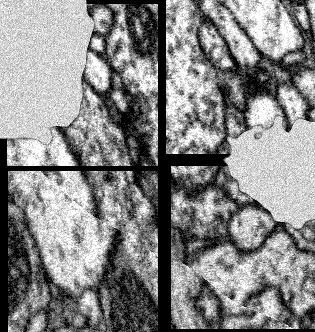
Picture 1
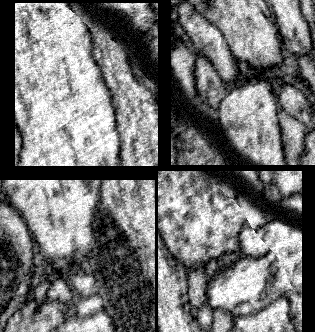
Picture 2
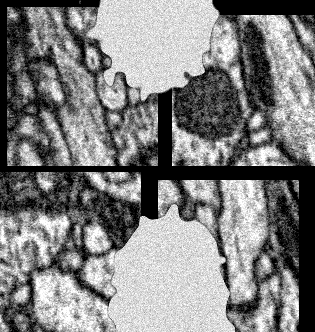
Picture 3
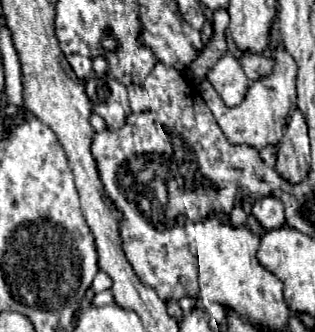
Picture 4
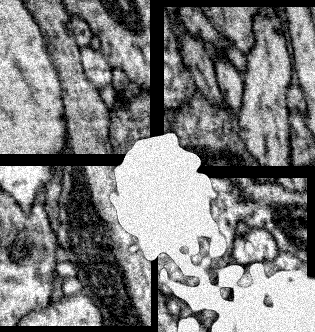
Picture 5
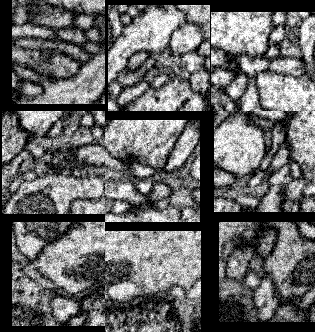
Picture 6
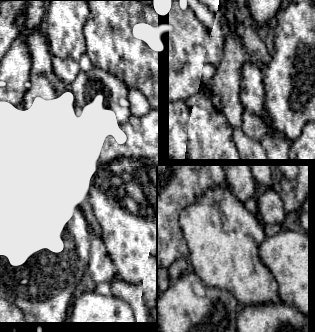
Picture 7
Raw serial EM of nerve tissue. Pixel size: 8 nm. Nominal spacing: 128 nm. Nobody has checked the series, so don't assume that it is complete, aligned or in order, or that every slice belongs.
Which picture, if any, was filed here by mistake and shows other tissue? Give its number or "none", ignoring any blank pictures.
6

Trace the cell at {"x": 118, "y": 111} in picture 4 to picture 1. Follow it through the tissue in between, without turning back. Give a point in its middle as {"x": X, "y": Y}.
{"x": 98, "y": 73}

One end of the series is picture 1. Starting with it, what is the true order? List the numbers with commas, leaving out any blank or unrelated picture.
1, 2, 5, 3, 4, 7

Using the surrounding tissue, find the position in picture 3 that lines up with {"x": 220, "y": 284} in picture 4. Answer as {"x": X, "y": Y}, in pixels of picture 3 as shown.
{"x": 50, "y": 305}

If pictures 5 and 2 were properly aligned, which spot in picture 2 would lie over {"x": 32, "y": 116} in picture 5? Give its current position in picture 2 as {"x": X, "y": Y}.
{"x": 75, "y": 124}

